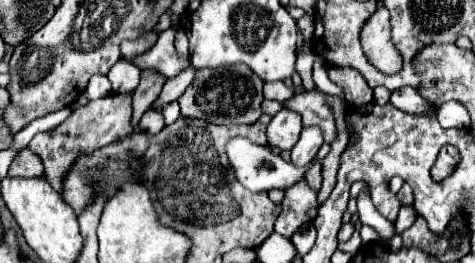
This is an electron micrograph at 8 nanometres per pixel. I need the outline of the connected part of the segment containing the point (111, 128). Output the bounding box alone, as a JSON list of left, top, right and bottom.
[27,94,133,194]

